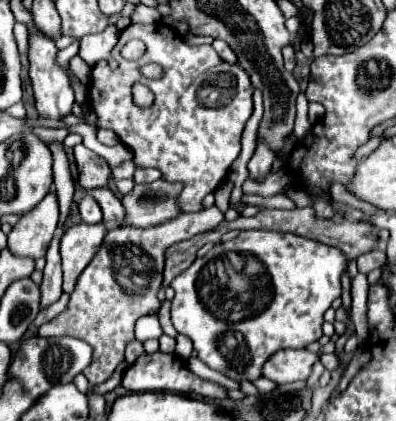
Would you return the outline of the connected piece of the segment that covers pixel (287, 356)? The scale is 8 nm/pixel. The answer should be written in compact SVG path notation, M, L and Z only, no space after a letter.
M284 348L284 350L274 352L274 356L270 356L270 362L262 366L262 376L276 384L306 380L316 360L318 356L314 352Z

